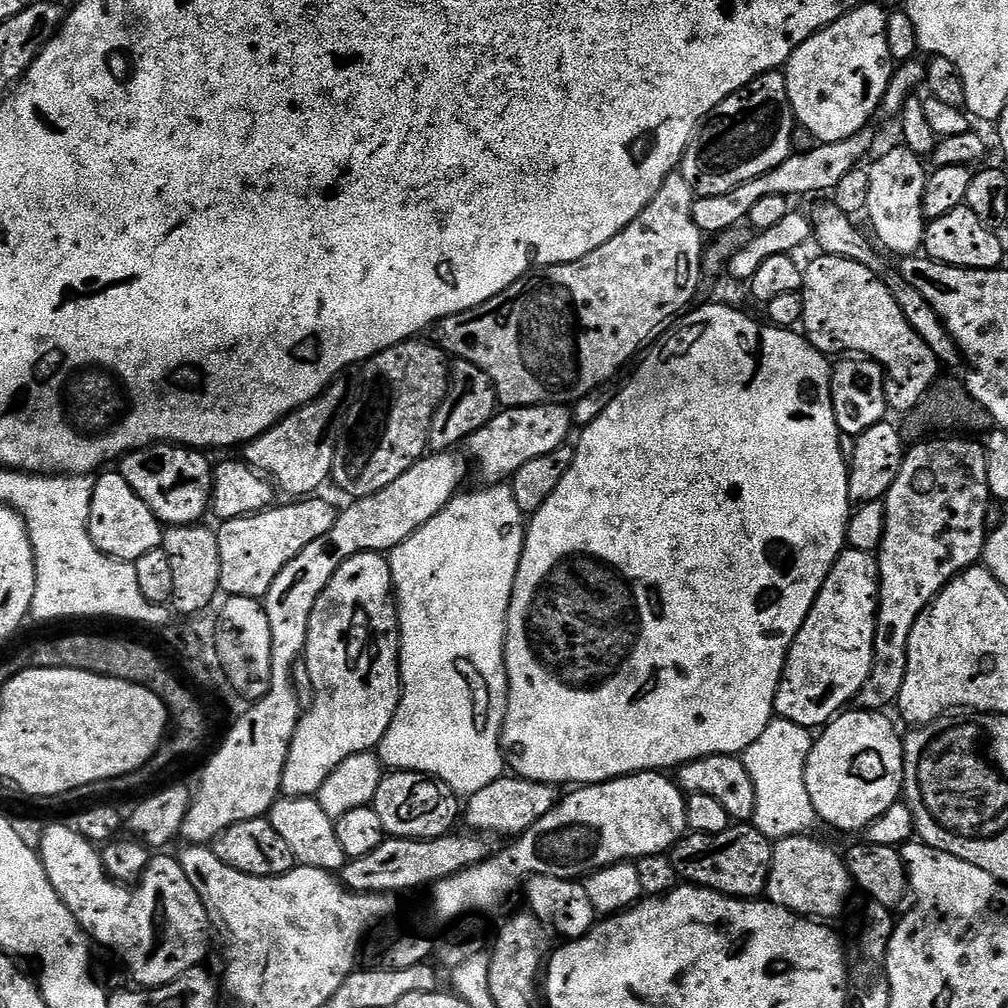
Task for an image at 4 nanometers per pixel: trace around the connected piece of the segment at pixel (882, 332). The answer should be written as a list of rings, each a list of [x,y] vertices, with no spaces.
[[[820,254],[817,257],[817,260],[810,261],[804,268],[803,335],[818,351],[825,354],[859,354],[861,357],[875,360],[884,370],[884,389],[888,395],[889,409],[893,413],[911,413],[936,383],[936,371],[941,370],[942,364],[931,352],[930,346],[911,328],[891,292],[886,290],[886,286],[870,270],[866,270],[866,266],[858,266],[858,262],[850,262],[841,256]]]

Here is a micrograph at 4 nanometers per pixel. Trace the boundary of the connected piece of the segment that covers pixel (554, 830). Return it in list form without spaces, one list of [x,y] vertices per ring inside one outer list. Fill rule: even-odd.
[[[660,770],[634,772],[630,776],[617,776],[615,780],[605,780],[602,784],[577,787],[568,797],[557,799],[556,805],[543,818],[538,818],[534,826],[519,833],[509,848],[495,853],[494,860],[516,868],[520,882],[534,876],[557,876],[567,880],[580,880],[591,872],[602,870],[610,864],[635,862],[641,856],[663,856],[671,853],[679,840],[689,831],[686,822],[686,796],[679,783],[671,775]]]

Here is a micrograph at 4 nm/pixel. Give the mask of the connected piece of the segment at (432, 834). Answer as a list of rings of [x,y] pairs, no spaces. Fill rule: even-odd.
[[[389,771],[381,778],[377,794],[371,800],[371,807],[376,809],[378,818],[382,818],[382,826],[389,837],[397,840],[436,840],[447,836],[457,827],[456,819],[462,816],[462,800],[446,782],[427,776],[425,772]]]

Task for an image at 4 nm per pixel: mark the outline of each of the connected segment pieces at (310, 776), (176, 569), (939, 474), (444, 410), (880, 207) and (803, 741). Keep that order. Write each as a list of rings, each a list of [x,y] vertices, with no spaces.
[[[379,552],[354,554],[354,558],[338,566],[326,590],[322,590],[318,602],[314,602],[302,661],[309,668],[313,682],[312,709],[309,712],[307,709],[296,724],[280,786],[286,796],[315,797],[340,763],[359,752],[372,752],[379,745],[398,710],[401,689],[400,614],[387,555]]]
[[[201,522],[198,524],[173,524],[164,528],[164,543],[162,547],[166,550],[166,558],[170,558],[170,567],[172,567],[172,577],[174,578],[174,594],[170,605],[171,611],[176,612],[180,616],[190,616],[196,618],[203,613],[207,613],[212,608],[211,599],[214,598],[216,592],[220,591],[220,571],[222,570],[222,562],[218,562],[218,538],[215,531],[210,527],[207,528],[207,523]]]
[[[929,438],[913,443],[907,449],[902,466],[898,470],[898,478],[894,478],[894,486],[890,486],[888,493],[884,495],[884,537],[878,549],[878,563],[880,566],[880,605],[876,611],[876,633],[874,634],[874,662],[870,670],[870,678],[866,678],[866,684],[862,686],[858,697],[858,704],[864,710],[884,710],[887,704],[895,705],[900,699],[902,682],[906,678],[906,662],[908,661],[908,639],[910,630],[914,622],[922,614],[934,597],[939,594],[944,587],[951,582],[960,572],[973,567],[983,557],[984,546],[986,543],[986,529],[988,524],[988,504],[990,497],[988,495],[988,483],[986,482],[986,454],[984,445],[976,438]]]
[[[456,360],[450,368],[448,393],[438,406],[430,422],[428,447],[432,452],[447,452],[455,449],[455,444],[463,445],[470,434],[474,434],[486,422],[490,422],[498,411],[496,387],[482,369],[465,360]]]
[[[903,146],[892,148],[881,160],[876,160],[868,168],[870,178],[870,194],[866,217],[876,231],[875,239],[881,245],[885,244],[892,252],[897,252],[897,257],[915,256],[924,247],[924,230],[926,217],[922,198],[924,187],[928,181],[925,161],[914,155],[910,149]]]
[[[773,718],[758,734],[758,738],[742,753],[746,774],[754,782],[754,814],[752,827],[758,829],[767,840],[785,840],[791,836],[805,835],[818,817],[810,802],[810,790],[806,790],[806,762],[814,743],[811,731],[789,720]]]

